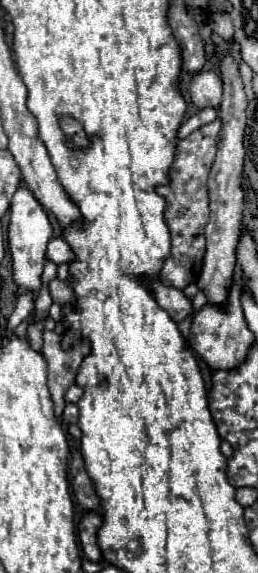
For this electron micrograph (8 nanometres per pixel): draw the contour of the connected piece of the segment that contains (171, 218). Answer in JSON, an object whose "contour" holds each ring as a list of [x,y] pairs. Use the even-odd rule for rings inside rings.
{"contour":[[[214,120],[198,130],[194,130],[188,138],[180,140],[176,150],[176,160],[170,170],[170,186],[156,188],[158,194],[162,194],[168,202],[166,208],[166,222],[172,236],[172,254],[164,262],[164,268],[160,272],[160,280],[168,286],[174,286],[178,290],[184,290],[192,280],[198,278],[202,258],[204,258],[204,226],[208,222],[210,210],[208,210],[208,174],[210,166],[214,162],[216,154],[216,140],[218,130],[222,122]]]}

